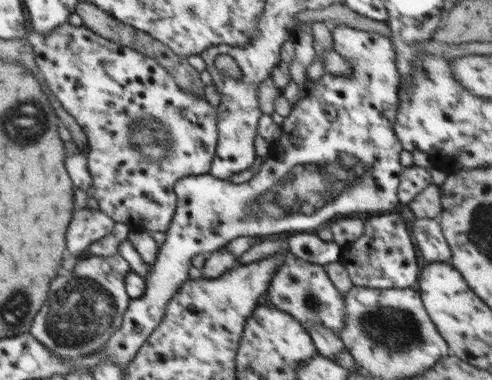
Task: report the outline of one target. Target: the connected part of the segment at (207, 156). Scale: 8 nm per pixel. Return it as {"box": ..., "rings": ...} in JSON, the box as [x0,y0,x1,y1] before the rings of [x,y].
{"box":[26,22,219,233],"rings":[[[65,22],[52,31],[51,34],[31,32],[26,40],[31,44],[35,55],[34,61],[37,63],[42,78],[45,79],[52,95],[61,104],[63,110],[67,111],[77,121],[77,124],[81,126],[87,136],[89,153],[86,155],[86,159],[88,160],[89,172],[93,177],[92,186],[88,188],[87,193],[97,200],[100,210],[110,216],[116,223],[131,226],[134,232],[137,233],[140,231],[165,233],[176,211],[177,197],[173,192],[175,183],[180,178],[189,175],[207,175],[210,171],[218,141],[217,120],[219,120],[219,117],[217,117],[217,108],[209,104],[204,96],[195,96],[183,90],[154,58],[94,34],[92,30],[84,25],[73,26]]]}

